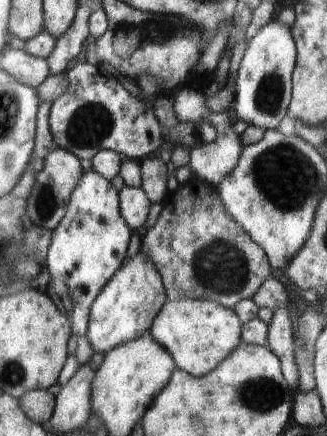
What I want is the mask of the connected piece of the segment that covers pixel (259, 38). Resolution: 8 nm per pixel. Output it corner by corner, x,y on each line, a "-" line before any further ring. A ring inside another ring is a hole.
278,20
259,29
246,44
235,79
236,93
231,104
233,118
263,129
276,129
283,116
289,112
293,98
293,74
297,61
297,48
290,29

